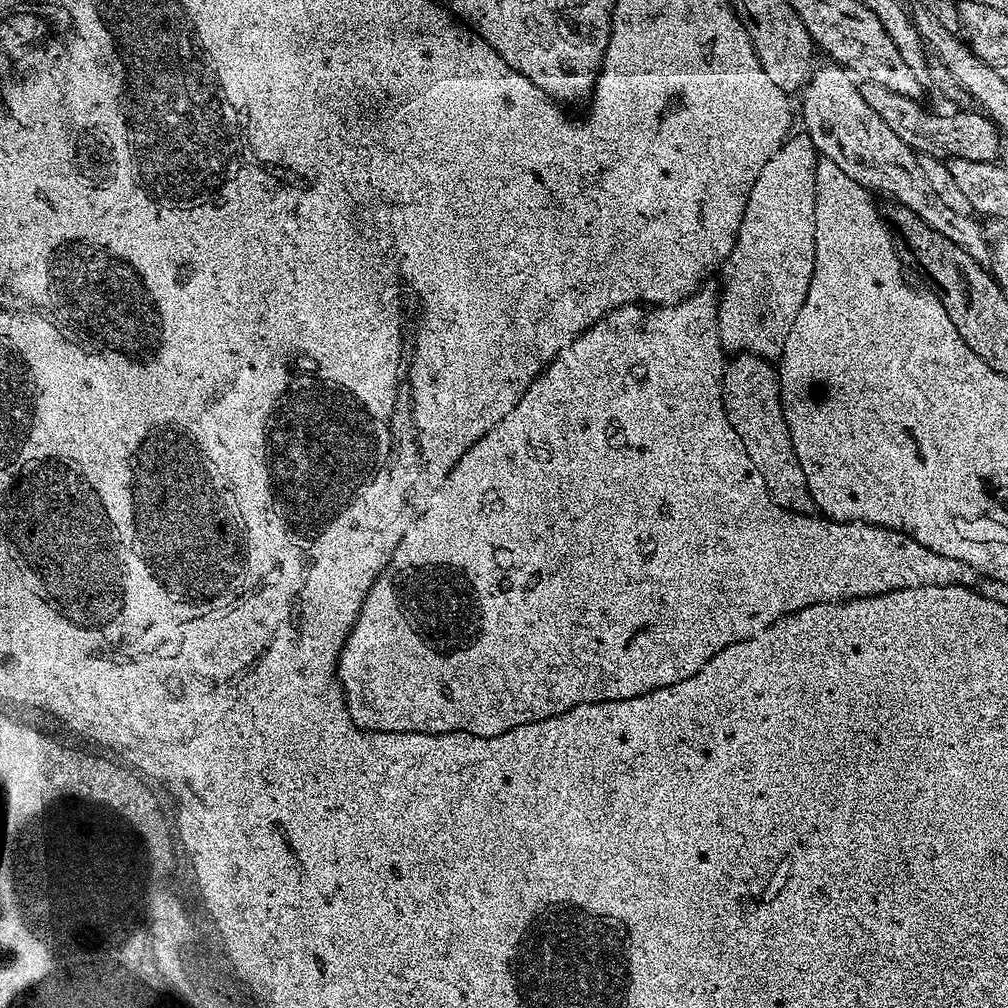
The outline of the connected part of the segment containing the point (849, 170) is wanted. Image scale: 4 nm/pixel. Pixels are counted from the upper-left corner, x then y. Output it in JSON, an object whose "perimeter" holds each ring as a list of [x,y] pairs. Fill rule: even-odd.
{"perimeter":[[[835,62],[824,64],[813,71],[800,94],[803,131],[814,142],[817,153],[837,163],[854,182],[868,191],[876,190],[884,196],[892,196],[888,198],[914,210],[914,214],[954,242],[954,246],[962,246],[970,258],[987,265],[990,253],[988,239],[984,237],[984,224],[972,216],[950,210],[950,206],[934,194],[929,180],[925,178],[920,156],[867,105],[852,74]]]}

